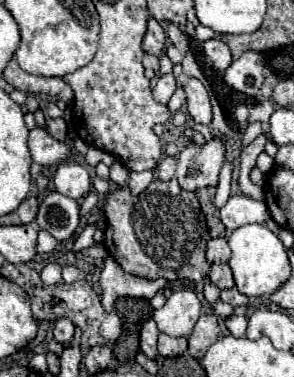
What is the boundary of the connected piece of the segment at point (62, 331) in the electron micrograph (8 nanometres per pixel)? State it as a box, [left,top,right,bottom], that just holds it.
[54,317,74,345]

